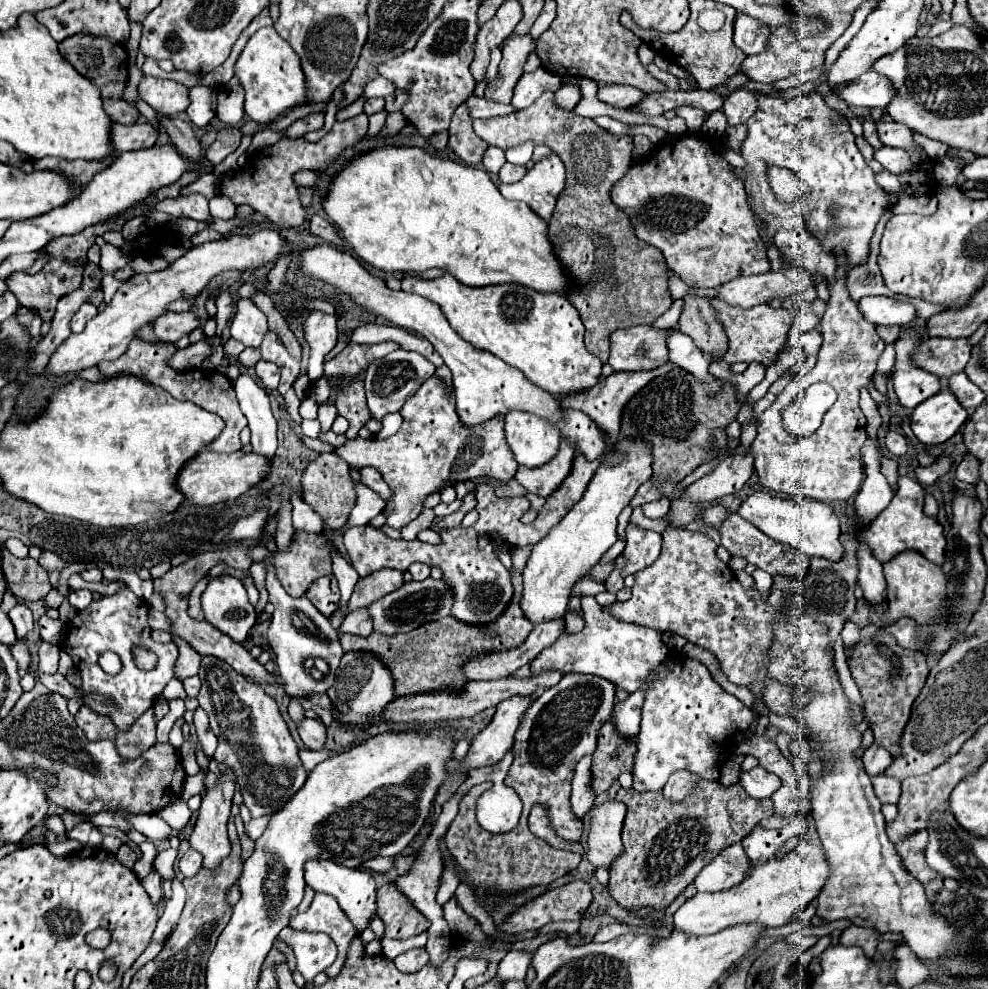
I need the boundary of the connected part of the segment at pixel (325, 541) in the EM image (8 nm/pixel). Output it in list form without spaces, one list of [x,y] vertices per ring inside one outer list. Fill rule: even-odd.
[[[295,530],[293,540],[291,540],[287,552],[281,552],[281,554],[273,556],[273,566],[275,566],[277,580],[281,582],[281,586],[285,588],[285,592],[289,596],[293,596],[293,598],[303,596],[305,590],[309,590],[309,586],[317,578],[333,574],[333,570],[331,570],[331,554],[335,550],[339,550],[337,544],[335,544],[335,540],[327,538],[323,532],[309,534],[309,532],[303,532],[303,530]]]

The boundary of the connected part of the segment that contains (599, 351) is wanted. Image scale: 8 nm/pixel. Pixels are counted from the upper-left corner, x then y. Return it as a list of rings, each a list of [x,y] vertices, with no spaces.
[[[545,92],[541,98],[537,98],[537,102],[533,102],[533,106],[519,110],[515,114],[473,120],[473,130],[489,146],[505,150],[511,146],[519,146],[525,140],[531,140],[535,144],[547,144],[563,160],[567,172],[565,190],[559,194],[555,212],[549,220],[549,240],[555,246],[557,258],[563,262],[565,270],[573,276],[575,288],[569,292],[567,300],[579,310],[581,320],[585,324],[585,346],[605,364],[609,356],[611,332],[615,332],[617,328],[651,324],[673,304],[673,298],[669,294],[669,270],[665,260],[661,258],[661,252],[653,246],[647,246],[645,242],[639,242],[637,236],[633,234],[627,214],[621,212],[609,200],[609,190],[613,182],[617,182],[631,166],[631,148],[633,148],[631,138],[609,134],[607,130],[599,128],[591,118],[581,118],[575,112],[555,108],[553,92]]]

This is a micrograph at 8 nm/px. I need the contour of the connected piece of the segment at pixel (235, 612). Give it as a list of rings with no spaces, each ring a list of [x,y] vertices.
[[[221,574],[211,580],[201,596],[201,606],[205,620],[235,642],[243,642],[255,624],[255,610],[239,578]]]

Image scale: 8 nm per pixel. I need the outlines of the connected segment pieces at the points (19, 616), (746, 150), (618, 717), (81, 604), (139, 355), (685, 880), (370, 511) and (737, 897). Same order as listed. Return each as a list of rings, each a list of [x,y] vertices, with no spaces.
[[[25,604],[13,606],[11,612],[9,612],[9,618],[11,618],[19,638],[23,638],[23,636],[27,636],[31,632],[31,628],[33,628],[33,614],[31,614],[31,610]]]
[[[761,92],[757,94],[757,110],[755,114],[747,120],[747,128],[749,128],[749,136],[745,138],[741,150],[743,150],[743,158],[747,160],[747,164],[751,166],[753,174],[757,176],[759,182],[759,192],[763,194],[763,208],[769,212],[769,208],[783,208],[783,202],[779,202],[769,186],[767,180],[767,168],[769,166],[779,166],[779,168],[787,168],[793,174],[797,174],[805,186],[809,188],[807,194],[803,194],[801,198],[797,198],[797,214],[803,214],[805,218],[805,226],[809,232],[817,234],[817,238],[821,240],[821,244],[829,250],[841,250],[841,254],[845,252],[849,256],[849,262],[853,266],[861,264],[867,254],[869,254],[869,240],[873,236],[875,224],[881,218],[881,214],[885,212],[887,206],[887,194],[885,190],[881,190],[875,182],[875,174],[873,170],[867,166],[865,158],[861,156],[861,152],[855,146],[855,136],[849,130],[849,122],[845,122],[845,118],[833,114],[835,110],[829,108],[823,98],[819,94],[801,94],[797,98],[771,98],[765,96]]]
[[[633,692],[625,700],[617,702],[613,706],[611,722],[613,728],[617,728],[617,734],[621,738],[633,740],[639,734],[639,722],[641,722],[641,706],[643,706],[643,692]]]
[[[75,590],[69,594],[69,604],[75,608],[75,610],[85,610],[93,600],[93,594],[89,590]]]
[[[133,338],[129,342],[127,352],[117,358],[117,360],[109,360],[109,362],[99,362],[97,368],[105,374],[105,376],[113,376],[119,372],[129,372],[133,376],[145,378],[149,380],[153,386],[159,386],[163,390],[167,390],[173,398],[185,398],[193,404],[197,404],[203,410],[209,410],[217,416],[221,416],[225,420],[225,430],[221,432],[221,436],[209,446],[209,450],[215,452],[237,452],[241,450],[241,440],[239,440],[239,432],[245,428],[247,418],[239,408],[233,384],[227,376],[223,376],[221,372],[215,370],[189,370],[189,372],[177,372],[173,368],[167,366],[167,358],[175,352],[177,348],[173,344],[147,344],[139,338]]]
[[[701,780],[701,784],[695,786],[693,794],[685,798],[685,802],[669,802],[661,790],[657,792],[637,792],[637,790],[625,790],[621,788],[615,794],[615,800],[623,802],[627,806],[627,816],[621,830],[623,840],[623,856],[613,864],[609,870],[609,886],[611,896],[617,900],[617,904],[629,912],[637,912],[645,906],[651,906],[657,916],[663,916],[663,910],[695,880],[695,876],[707,866],[725,846],[741,842],[763,818],[769,818],[773,814],[773,802],[771,798],[755,800],[745,794],[741,784],[723,788],[719,782]]]
[[[355,484],[357,490],[357,504],[351,512],[351,522],[343,528],[351,528],[351,526],[359,526],[359,524],[369,524],[371,518],[375,518],[377,514],[381,514],[385,510],[385,502],[365,484]]]
[[[801,840],[797,848],[781,858],[773,858],[761,866],[755,866],[751,874],[737,886],[715,894],[695,894],[675,914],[675,930],[705,936],[737,924],[761,924],[765,928],[783,926],[793,914],[811,904],[825,882],[829,880],[829,864],[825,862],[823,846],[813,846]]]

